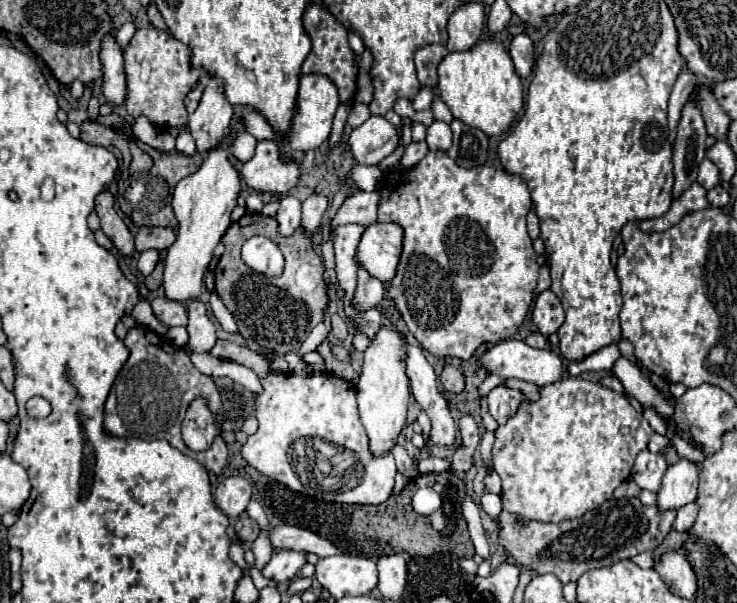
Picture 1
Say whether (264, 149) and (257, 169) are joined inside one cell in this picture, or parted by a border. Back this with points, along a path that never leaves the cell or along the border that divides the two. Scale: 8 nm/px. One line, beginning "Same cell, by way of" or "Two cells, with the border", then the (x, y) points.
Same cell, by way of (260, 157)

